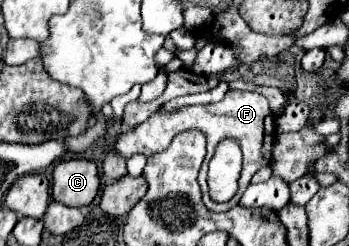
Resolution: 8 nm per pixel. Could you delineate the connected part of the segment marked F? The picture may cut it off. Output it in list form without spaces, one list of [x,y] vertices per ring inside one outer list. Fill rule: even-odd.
[[[228,89],[226,97],[220,103],[210,103],[210,105],[196,105],[196,107],[182,107],[174,113],[154,113],[148,121],[144,121],[142,125],[134,127],[128,133],[122,133],[118,137],[118,141],[114,145],[110,145],[110,151],[118,153],[124,159],[130,159],[132,155],[146,155],[152,157],[154,153],[160,153],[164,149],[168,149],[170,141],[174,135],[178,135],[180,131],[186,129],[198,129],[206,135],[208,141],[208,155],[206,155],[206,171],[200,171],[198,175],[198,183],[202,187],[202,201],[210,211],[228,211],[234,205],[238,205],[244,189],[250,185],[252,175],[270,163],[272,159],[272,145],[276,141],[276,129],[274,129],[274,115],[268,107],[268,99],[260,93],[252,93],[252,91],[238,91],[238,89]],[[224,137],[234,137],[240,141],[242,153],[244,153],[244,163],[242,163],[242,175],[240,175],[240,187],[238,193],[228,201],[228,203],[214,203],[208,195],[208,185],[206,185],[206,173],[208,173],[208,161],[214,155],[214,147],[218,145],[220,139]]]

